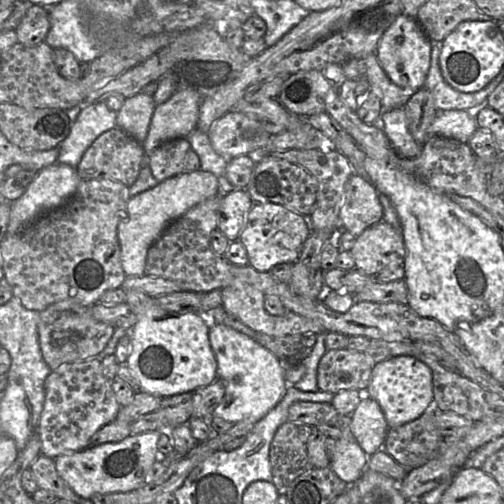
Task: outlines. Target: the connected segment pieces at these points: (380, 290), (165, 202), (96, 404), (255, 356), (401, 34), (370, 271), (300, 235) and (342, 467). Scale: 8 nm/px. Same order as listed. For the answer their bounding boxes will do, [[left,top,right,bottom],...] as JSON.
[[353,279,408,304],[118,171,219,276],[37,358,121,459],[209,323,290,424],[376,13,432,95],[350,220,405,277],[239,203,310,272],[329,431,368,484]]

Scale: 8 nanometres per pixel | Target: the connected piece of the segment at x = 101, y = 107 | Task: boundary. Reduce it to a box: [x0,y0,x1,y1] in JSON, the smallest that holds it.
[57,102,117,168]

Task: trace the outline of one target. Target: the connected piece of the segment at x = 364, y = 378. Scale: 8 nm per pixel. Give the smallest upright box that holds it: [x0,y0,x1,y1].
[317,348,375,394]

